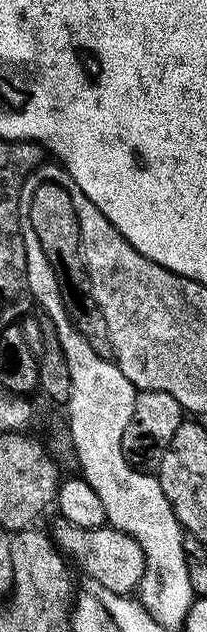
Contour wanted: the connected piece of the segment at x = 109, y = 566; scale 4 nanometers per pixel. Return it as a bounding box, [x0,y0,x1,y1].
[51,518,145,595]

